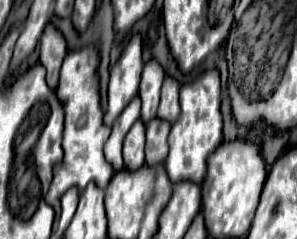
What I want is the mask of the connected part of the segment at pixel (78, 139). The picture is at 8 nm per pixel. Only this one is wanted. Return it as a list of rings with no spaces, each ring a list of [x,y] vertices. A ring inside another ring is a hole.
[[[88,44],[80,50],[72,50],[66,54],[62,70],[60,70],[60,82],[56,88],[58,98],[64,102],[66,110],[66,124],[64,124],[64,162],[56,166],[53,175],[65,175],[65,181],[54,176],[50,189],[45,196],[48,204],[53,206],[56,212],[60,212],[60,198],[72,186],[78,186],[78,190],[84,190],[86,184],[92,180],[98,188],[106,188],[114,168],[104,158],[104,144],[110,136],[110,128],[104,124],[102,106],[100,106],[100,92],[98,92],[98,46]]]

